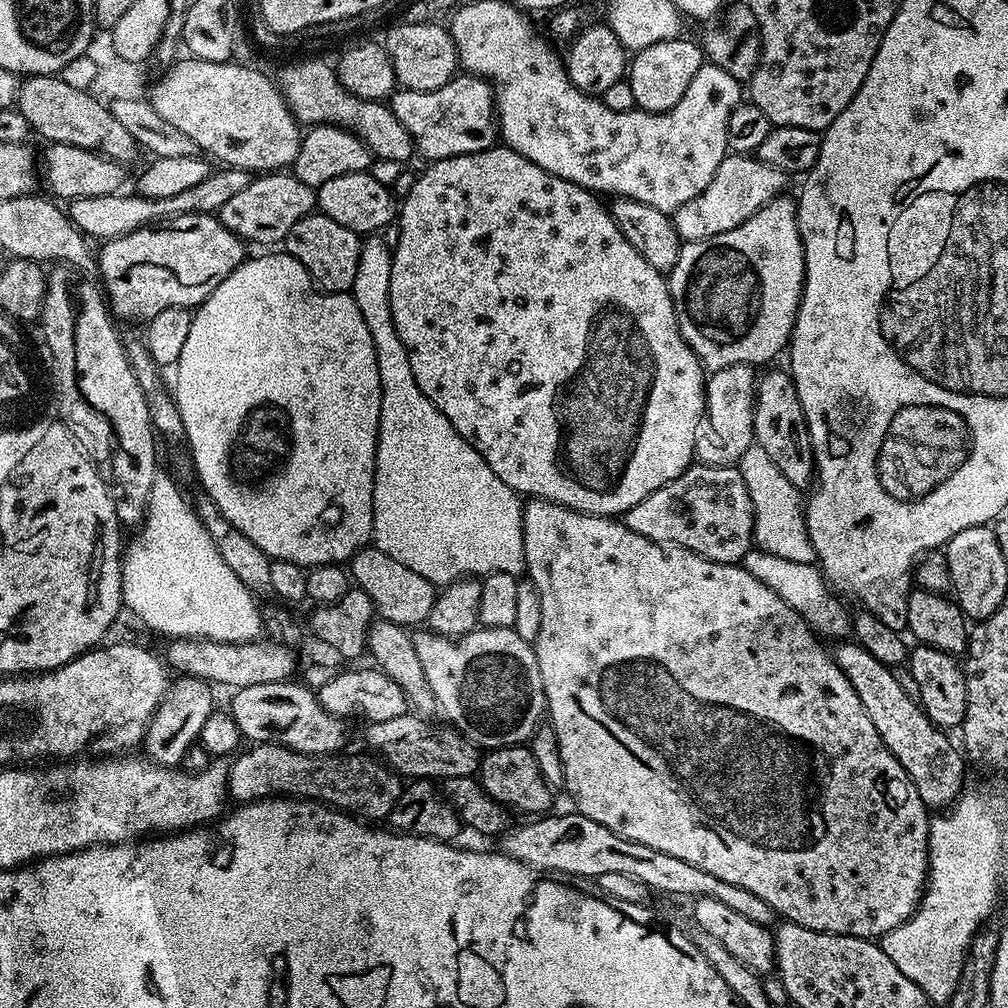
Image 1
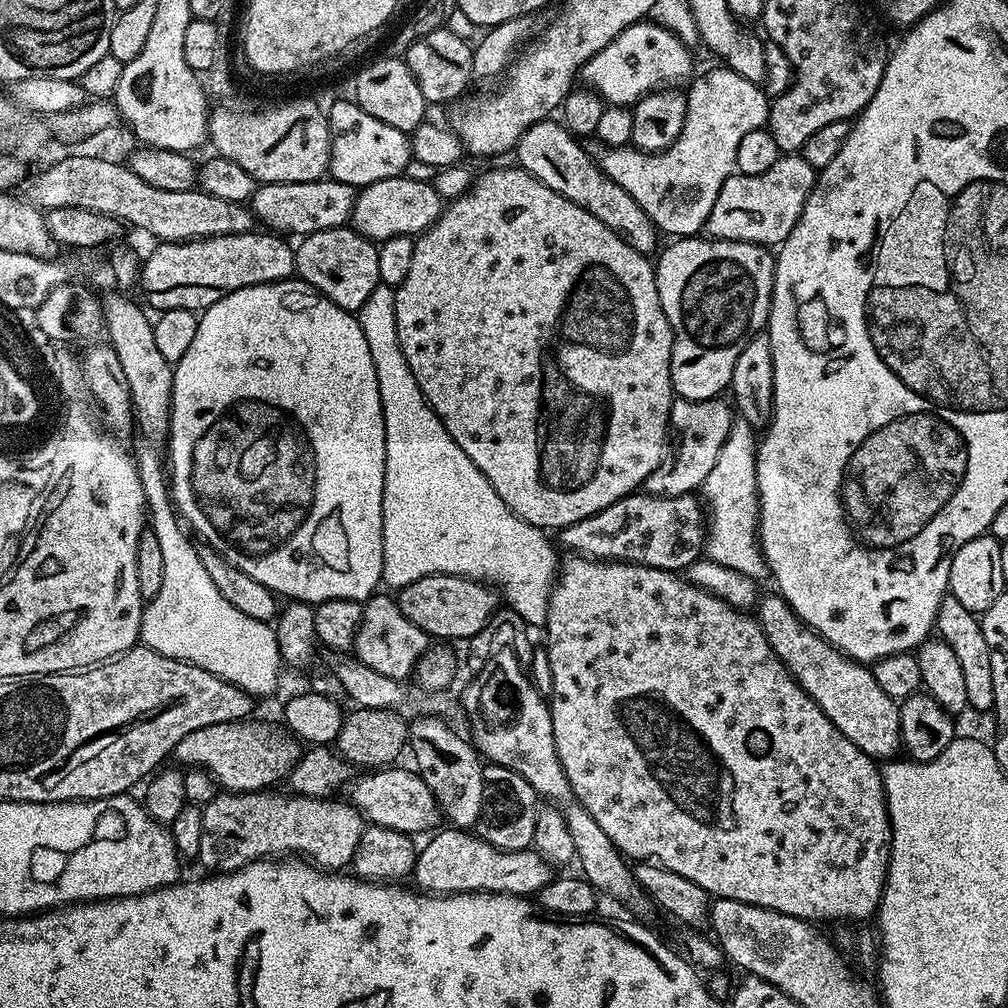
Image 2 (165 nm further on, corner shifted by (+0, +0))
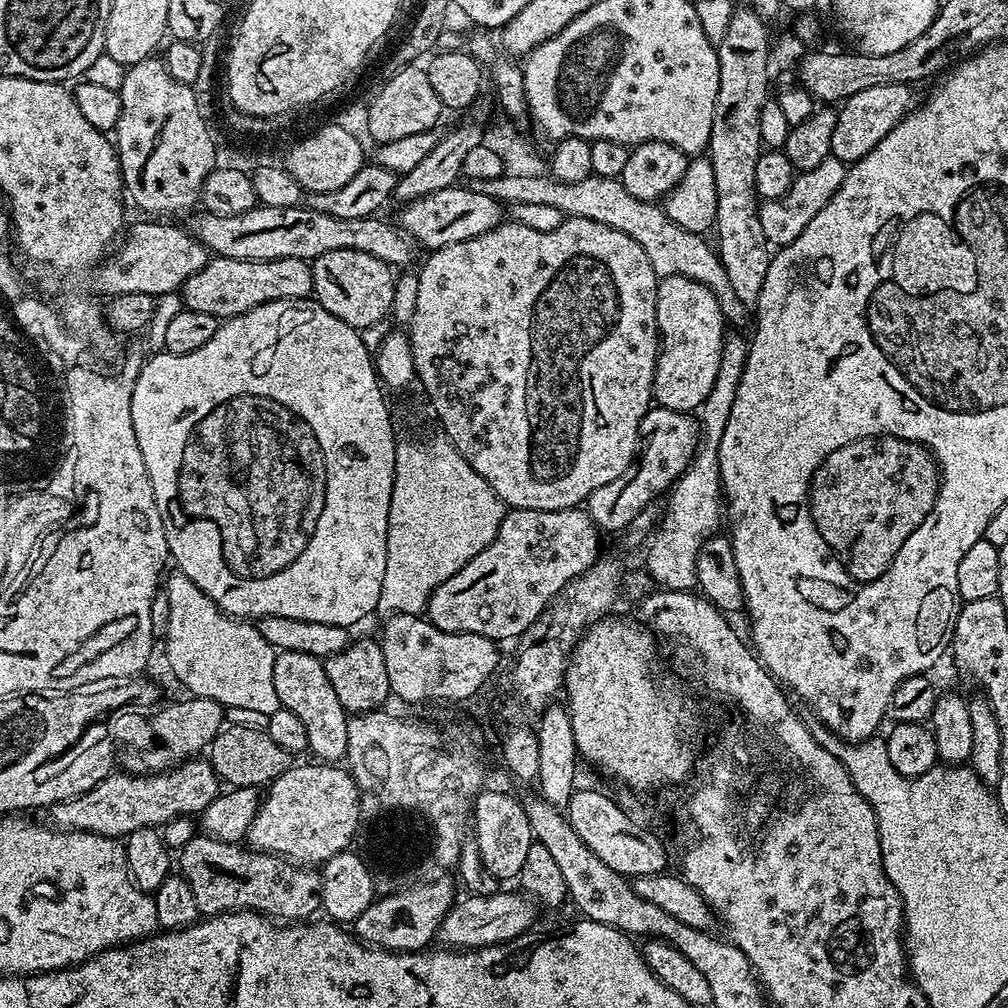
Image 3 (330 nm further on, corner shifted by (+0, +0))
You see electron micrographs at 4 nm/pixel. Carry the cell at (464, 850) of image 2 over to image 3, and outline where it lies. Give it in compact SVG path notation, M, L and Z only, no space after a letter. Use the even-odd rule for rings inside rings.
M447 875L412 887L381 895L362 911L350 924L357 940L372 945L373 948L387 948L389 952L418 952L429 947L431 940L437 939L440 923L446 918L453 905L457 903L457 885L448 881Z

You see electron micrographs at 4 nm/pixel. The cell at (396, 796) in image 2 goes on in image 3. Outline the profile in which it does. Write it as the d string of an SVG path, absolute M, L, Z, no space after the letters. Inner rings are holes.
M332 762L297 763L286 774L267 785L254 822L248 828L247 843L257 852L271 852L301 866L320 866L336 852L347 849L362 827L360 790L355 778L344 766Z

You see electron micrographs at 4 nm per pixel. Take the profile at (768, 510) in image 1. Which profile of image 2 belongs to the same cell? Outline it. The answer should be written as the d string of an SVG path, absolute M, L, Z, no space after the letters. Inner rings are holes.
M741 418L733 419L730 434L722 446L722 454L718 454L718 462L714 462L714 470L706 477L702 489L703 499L706 501L707 511L710 513L710 527L706 532L707 559L730 566L740 574L746 574L754 581L763 581L763 576L769 575L768 564L760 553L760 499L756 493L756 445L758 443L757 429L750 422Z

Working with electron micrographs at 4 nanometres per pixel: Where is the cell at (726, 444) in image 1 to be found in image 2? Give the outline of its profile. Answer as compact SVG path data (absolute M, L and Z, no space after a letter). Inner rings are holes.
M673 399L668 419L671 436L666 459L644 479L643 491L654 496L686 496L703 489L710 470L714 470L714 462L718 462L718 454L722 454L733 419L734 408L727 399Z

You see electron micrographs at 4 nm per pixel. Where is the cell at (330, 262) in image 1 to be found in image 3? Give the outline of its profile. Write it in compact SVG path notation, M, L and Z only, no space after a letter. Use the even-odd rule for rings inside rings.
M330 250L330 254L322 254L317 260L311 261L311 266L314 298L326 310L330 310L334 318L342 318L342 322L351 328L363 330L371 324L381 323L391 313L396 276L393 269L374 258L374 254L362 254L362 250Z

